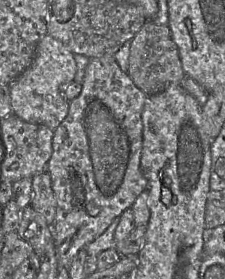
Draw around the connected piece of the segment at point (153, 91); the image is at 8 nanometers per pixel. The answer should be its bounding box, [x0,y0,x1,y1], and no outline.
[127,21,185,96]

